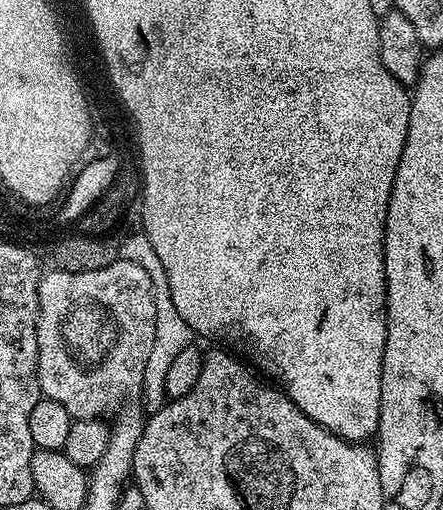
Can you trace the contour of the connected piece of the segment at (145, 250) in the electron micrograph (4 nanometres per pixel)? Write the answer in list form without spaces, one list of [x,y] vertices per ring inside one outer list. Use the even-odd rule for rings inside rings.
[[[131,232],[127,235],[129,235],[127,239],[119,242],[119,258],[125,262],[141,264],[141,268],[149,272],[149,284],[153,284],[153,304],[157,304],[157,328],[153,331],[153,348],[149,351],[149,361],[145,363],[141,395],[146,413],[153,415],[168,401],[165,392],[165,375],[173,365],[173,359],[186,346],[192,345],[193,331],[189,328],[189,324],[185,324],[181,312],[173,308],[173,296],[169,296],[169,280],[165,276],[165,268],[161,268],[161,259],[153,249],[153,244],[149,244],[149,236],[142,232]]]

